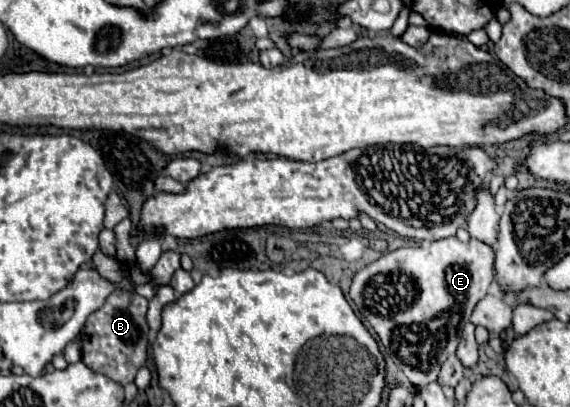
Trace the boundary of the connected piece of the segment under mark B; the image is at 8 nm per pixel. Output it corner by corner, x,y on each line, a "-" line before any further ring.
115,289
105,305
91,313
85,331
83,331
83,363
91,367
93,371
113,379
115,383
127,385
135,379
137,371
145,365
147,361
147,335
149,335
149,325
145,319
147,313
147,299
137,295
135,291
125,291
125,289

